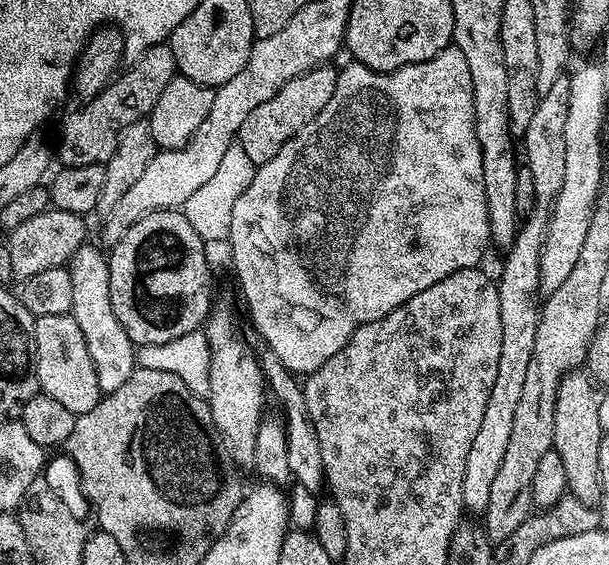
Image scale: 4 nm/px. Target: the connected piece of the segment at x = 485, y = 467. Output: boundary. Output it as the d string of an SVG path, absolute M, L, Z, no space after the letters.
M566 76L558 77L557 80L551 84L548 90L539 97L538 106L532 115L532 120L528 123L528 128L524 135L524 142L526 142L526 158L524 154L524 166L530 169L530 182L534 185L534 211L530 214L530 219L523 221L521 223L518 234L514 238L514 243L512 243L509 248L505 251L506 263L502 266L502 275L497 275L496 281L498 284L498 295L500 296L500 365L496 368L496 381L492 384L492 392L488 392L488 408L484 408L484 421L480 423L480 429L476 431L476 436L472 440L472 449L468 452L468 461L464 464L464 496L462 497L462 505L467 511L470 510L478 516L485 515L486 509L488 508L488 495L492 489L492 484L496 481L496 471L500 468L501 461L504 460L504 451L508 448L508 436L512 432L512 419L513 413L516 412L516 403L520 400L520 391L524 388L524 375L528 369L528 359L532 356L532 343L536 338L536 324L538 323L538 312L540 309L539 303L533 302L530 299L530 293L533 290L537 291L539 289L540 283L538 281L538 269L540 268L540 252L542 251L542 242L546 238L546 224L550 221L550 207L554 205L554 197L558 195L560 190L560 184L563 183L564 178L564 124L568 120L568 100L570 99L570 79Z

